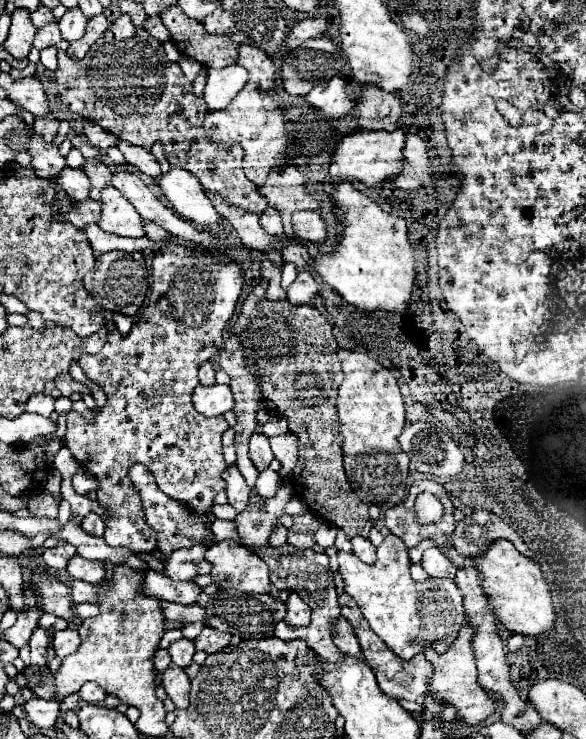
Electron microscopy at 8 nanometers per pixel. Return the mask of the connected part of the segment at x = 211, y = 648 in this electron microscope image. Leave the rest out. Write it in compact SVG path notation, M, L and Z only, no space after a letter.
M204 626L200 636L194 640L196 644L196 650L204 650L206 654L212 654L212 652L220 652L224 646L230 644L230 634L228 632L220 632L212 626Z

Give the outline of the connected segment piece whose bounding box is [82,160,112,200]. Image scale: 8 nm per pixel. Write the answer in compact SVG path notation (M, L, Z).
M86 160L86 164L82 166L82 170L88 174L90 184L92 184L92 188L90 188L90 198L92 198L92 200L100 200L102 188L104 188L106 184L110 184L110 180L112 180L110 168L108 168L106 164L98 162L98 160Z

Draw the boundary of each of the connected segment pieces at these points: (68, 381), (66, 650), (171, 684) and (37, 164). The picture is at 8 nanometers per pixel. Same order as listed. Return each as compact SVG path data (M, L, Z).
M64 372L64 374L58 374L56 376L56 380L54 380L54 384L56 384L56 388L64 394L64 396L72 396L74 392L82 392L82 394L92 394L90 392L90 388L88 386L84 386L84 384L80 384L80 382L76 382L68 372Z
M66 628L66 630L60 630L54 634L54 652L60 658L76 652L78 646L80 646L80 638L78 638L76 628Z
M170 666L164 674L162 674L162 684L166 688L166 694L168 698L172 698L172 702L178 706L178 708L188 708L190 706L190 700L188 700L188 694L190 694L190 680L186 676L186 672L178 666Z
M34 136L28 144L28 154L32 156L32 168L42 178L56 178L62 168L66 168L66 158L58 152L58 146Z

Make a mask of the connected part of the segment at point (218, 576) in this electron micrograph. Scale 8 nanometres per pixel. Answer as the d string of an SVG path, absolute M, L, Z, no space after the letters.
M214 542L206 550L206 560L214 566L210 574L220 588L260 594L270 592L272 582L268 564L238 542Z

